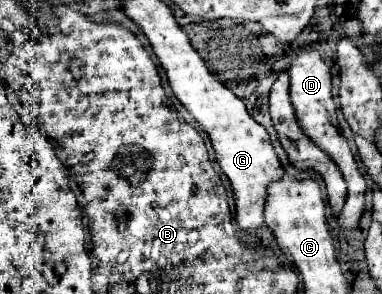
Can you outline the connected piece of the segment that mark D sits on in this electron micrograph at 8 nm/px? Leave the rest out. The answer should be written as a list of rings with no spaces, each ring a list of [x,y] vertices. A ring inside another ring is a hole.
[[[298,48],[294,52],[294,62],[288,70],[290,76],[290,98],[294,104],[294,112],[298,118],[300,128],[304,134],[320,148],[324,150],[340,168],[346,184],[348,184],[348,198],[344,204],[344,210],[338,218],[338,224],[342,228],[354,230],[360,224],[360,218],[364,214],[364,194],[366,194],[366,180],[358,170],[358,164],[352,156],[352,150],[348,146],[348,140],[338,130],[338,118],[336,118],[336,104],[332,98],[332,74],[328,64],[320,58],[320,54],[314,48]]]

